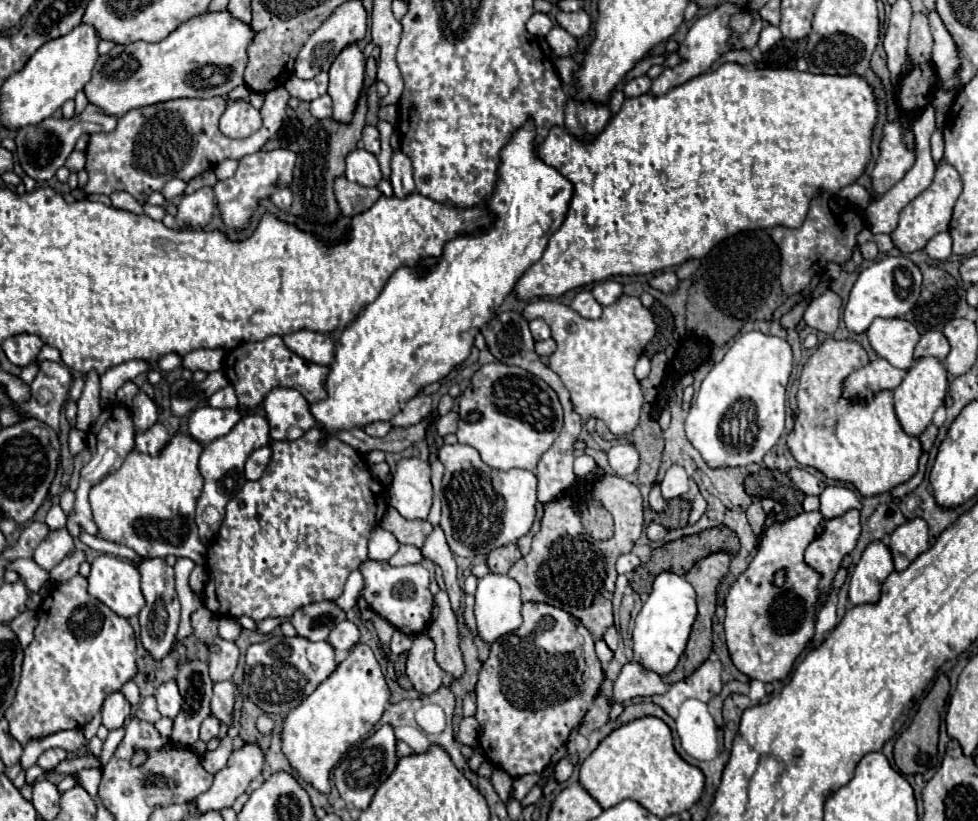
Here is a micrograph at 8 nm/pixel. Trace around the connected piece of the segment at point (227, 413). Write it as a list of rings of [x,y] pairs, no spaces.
[[[203,406],[191,412],[189,422],[187,422],[187,434],[197,440],[201,446],[207,446],[219,436],[225,436],[237,422],[239,418],[245,416],[245,410],[221,410],[221,408],[211,408]]]

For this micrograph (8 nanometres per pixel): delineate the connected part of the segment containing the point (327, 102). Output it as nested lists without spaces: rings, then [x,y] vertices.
[[[327,94],[311,102],[311,114],[313,114],[315,118],[319,118],[319,120],[329,118],[331,112],[333,112],[333,102],[331,102],[331,98],[329,98]]]

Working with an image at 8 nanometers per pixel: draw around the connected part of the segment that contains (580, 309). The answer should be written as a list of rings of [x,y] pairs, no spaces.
[[[579,292],[579,294],[573,298],[571,308],[573,308],[577,314],[581,314],[583,318],[595,320],[595,318],[601,316],[601,306],[599,306],[599,302],[591,296],[591,292]]]

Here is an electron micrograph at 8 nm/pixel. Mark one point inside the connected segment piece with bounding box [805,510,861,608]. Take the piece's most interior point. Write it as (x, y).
(825, 553)

